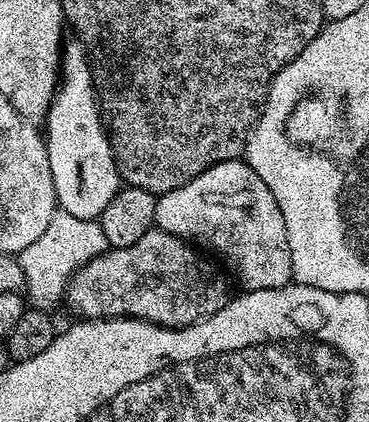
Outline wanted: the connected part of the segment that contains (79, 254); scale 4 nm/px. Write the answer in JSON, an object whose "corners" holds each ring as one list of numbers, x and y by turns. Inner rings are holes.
{"corners":[[64,211,54,213,51,223,47,223,47,231,43,231,43,235,39,235,31,247,19,254,25,276,23,293,28,304,34,309,52,310,52,305,62,300,73,274,108,248,110,246,103,235,100,220,79,219]]}

